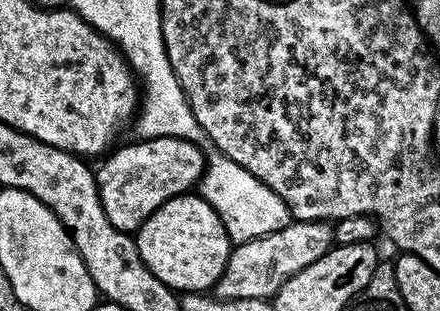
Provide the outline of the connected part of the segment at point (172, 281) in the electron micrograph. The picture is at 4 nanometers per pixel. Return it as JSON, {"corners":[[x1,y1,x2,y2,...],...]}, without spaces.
{"corners":[[198,193,165,201,133,235,141,261,176,293,207,293,225,273,233,246,219,214]]}

